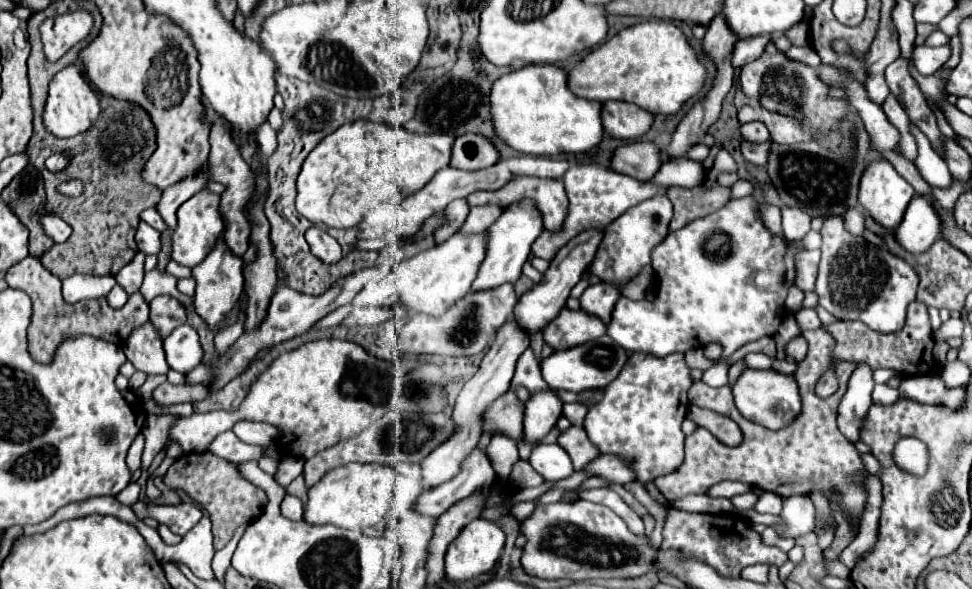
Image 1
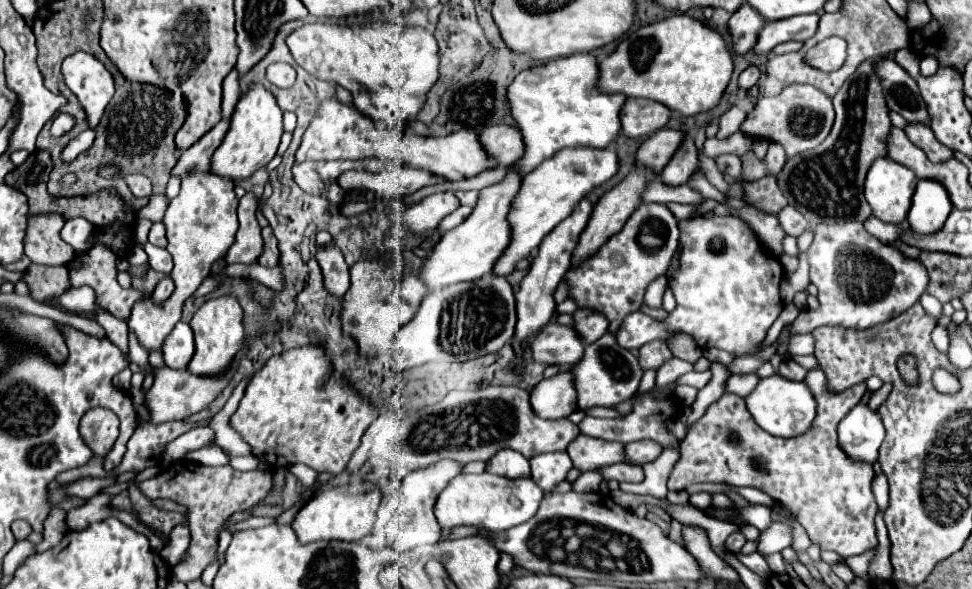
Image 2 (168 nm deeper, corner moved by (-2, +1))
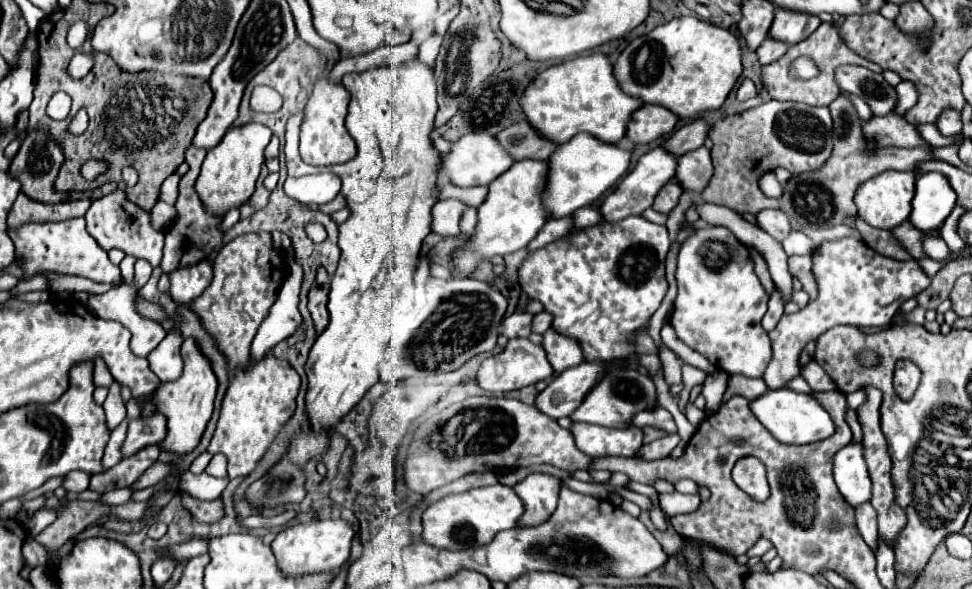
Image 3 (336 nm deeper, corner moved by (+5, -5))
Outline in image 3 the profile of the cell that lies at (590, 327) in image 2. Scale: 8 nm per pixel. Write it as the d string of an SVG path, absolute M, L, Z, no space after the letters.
M554 328L546 330L542 346L554 368L554 376L566 368L572 368L572 366L578 366L580 362L584 362L582 348L578 346L578 342L574 342L574 338L566 338L564 334L558 334L558 330L554 330Z

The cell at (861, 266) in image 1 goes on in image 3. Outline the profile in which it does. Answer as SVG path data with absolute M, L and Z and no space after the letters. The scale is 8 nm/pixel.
M856 238L824 240L812 256L812 274L818 284L816 300L796 314L784 314L778 326L768 332L772 342L772 360L764 372L764 382L770 390L784 388L788 380L800 374L800 352L822 332L838 324L886 328L902 302L914 298L930 286L930 278L922 272L916 260L900 262L882 256Z

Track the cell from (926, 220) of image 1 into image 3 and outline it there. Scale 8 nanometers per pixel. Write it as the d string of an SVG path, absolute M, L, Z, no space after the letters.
M926 172L916 178L910 222L920 232L932 232L942 226L956 204L956 192L938 172Z

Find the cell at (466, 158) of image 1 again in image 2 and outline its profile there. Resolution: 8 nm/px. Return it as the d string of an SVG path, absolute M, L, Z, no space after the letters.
M507 124L489 126L481 132L481 142L485 144L485 148L489 148L489 154L501 166L515 164L525 152L519 126L507 126Z

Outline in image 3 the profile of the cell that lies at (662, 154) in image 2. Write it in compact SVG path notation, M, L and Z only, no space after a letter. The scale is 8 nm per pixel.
M694 120L692 124L686 124L680 130L676 130L674 136L670 136L662 146L666 146L666 150L670 150L670 154L680 158L682 154L696 150L704 144L704 138L708 136L708 128L710 126L704 120Z

